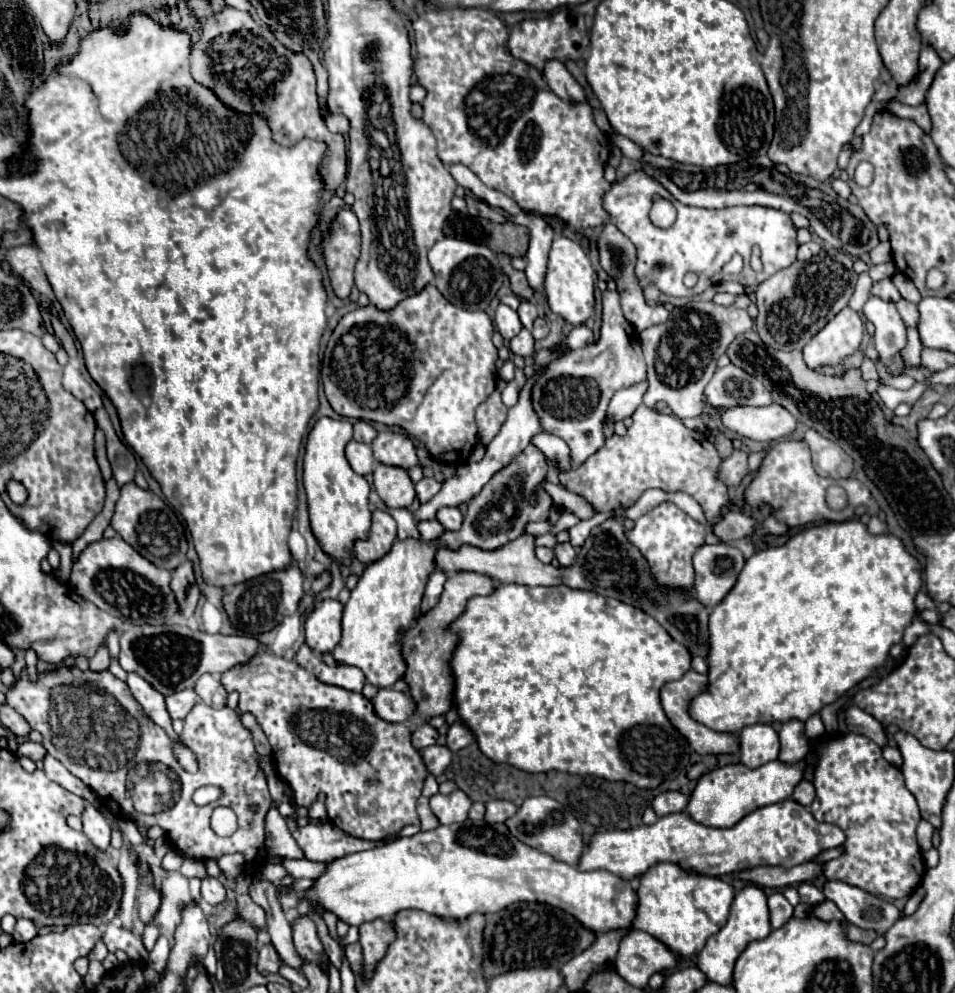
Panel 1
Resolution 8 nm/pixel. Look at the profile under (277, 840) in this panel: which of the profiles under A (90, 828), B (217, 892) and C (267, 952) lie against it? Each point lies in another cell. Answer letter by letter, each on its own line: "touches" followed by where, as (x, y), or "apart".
A: apart
B: apart
C: apart

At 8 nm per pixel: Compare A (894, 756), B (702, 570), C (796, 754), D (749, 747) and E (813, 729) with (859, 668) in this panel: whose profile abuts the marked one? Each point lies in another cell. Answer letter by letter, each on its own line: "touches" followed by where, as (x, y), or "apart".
A: apart
B: touches (731, 588)
C: touches (792, 720)
D: touches (756, 723)
E: touches (811, 716)

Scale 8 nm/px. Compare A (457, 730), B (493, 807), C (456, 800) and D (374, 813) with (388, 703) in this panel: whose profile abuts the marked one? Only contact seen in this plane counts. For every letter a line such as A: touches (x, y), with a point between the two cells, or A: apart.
A: apart
B: apart
C: apart
D: touches (379, 716)

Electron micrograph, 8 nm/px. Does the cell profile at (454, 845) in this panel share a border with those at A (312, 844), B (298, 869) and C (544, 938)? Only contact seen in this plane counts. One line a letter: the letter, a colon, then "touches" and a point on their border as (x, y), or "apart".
A: touches (355, 852)
B: touches (324, 872)
C: touches (548, 904)

